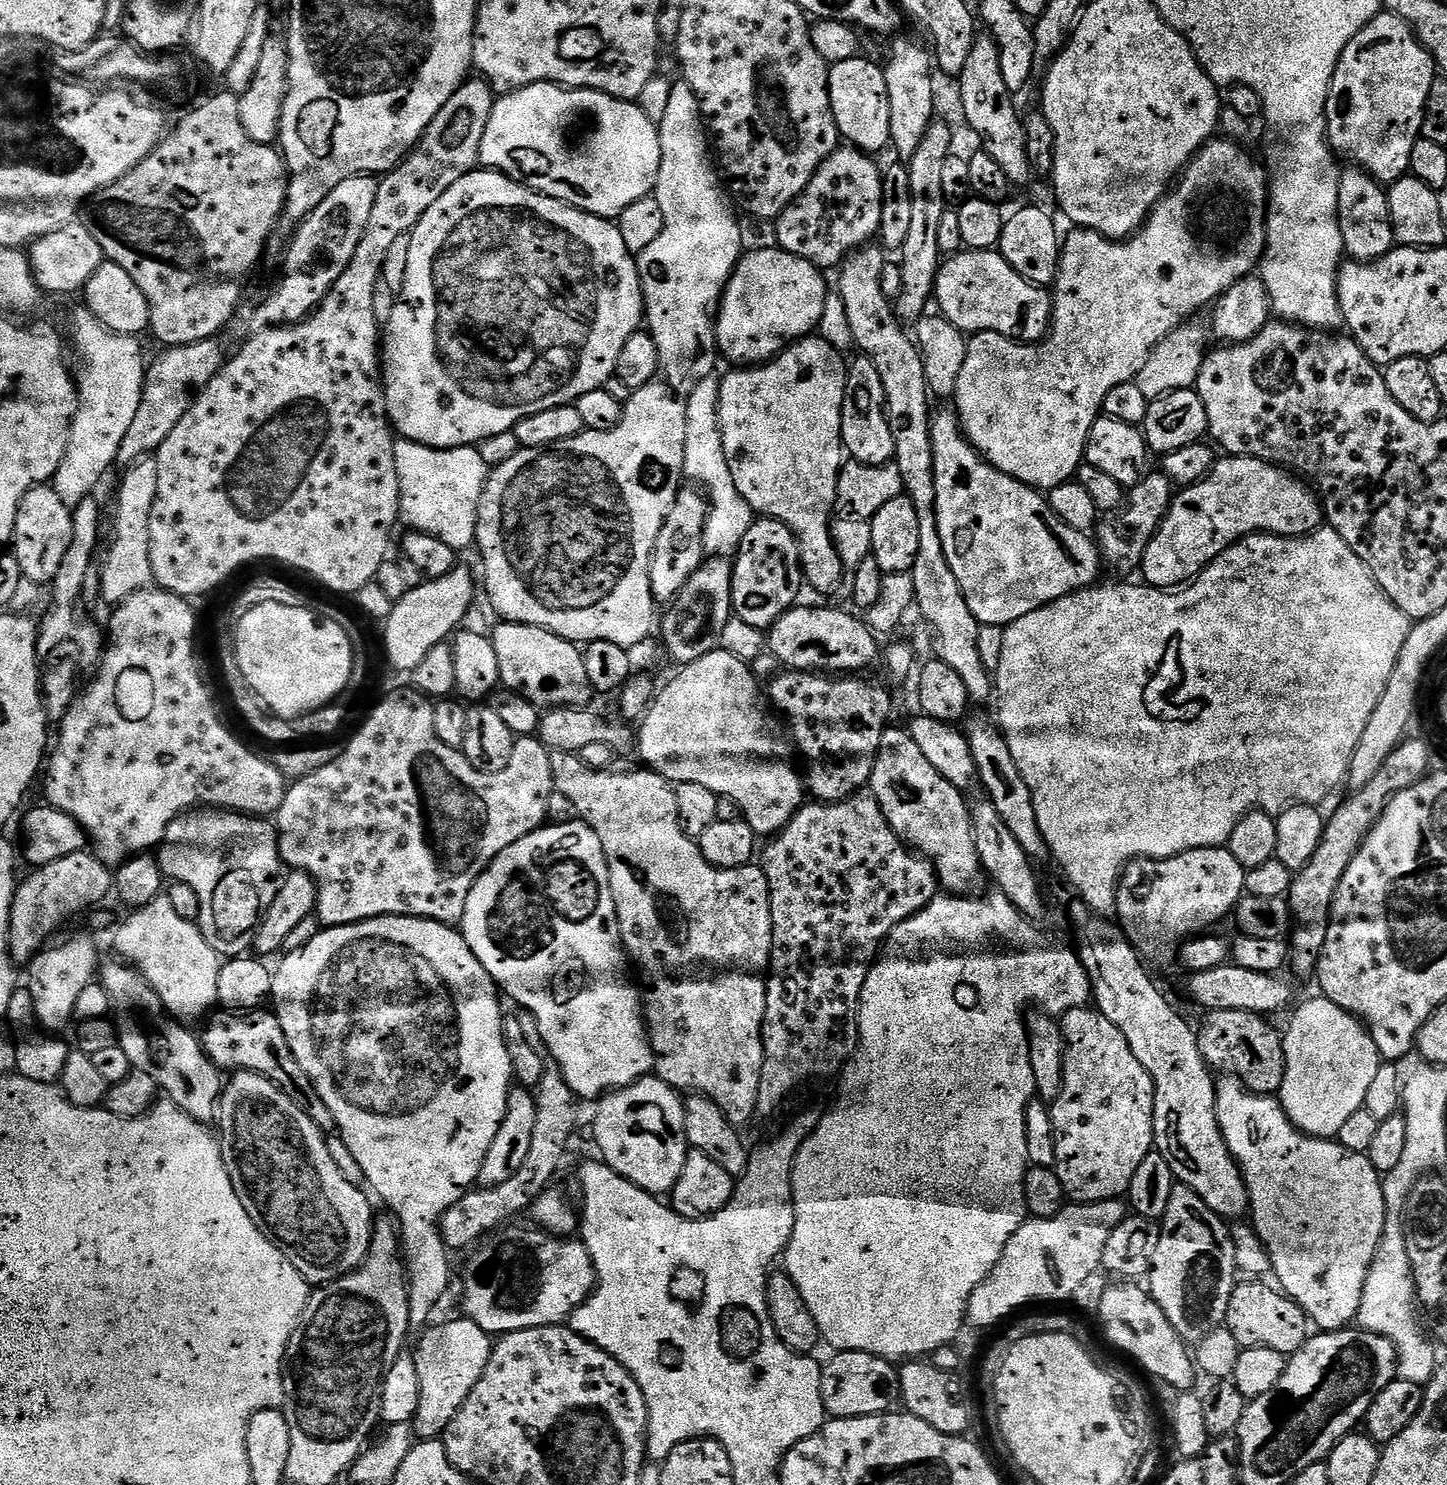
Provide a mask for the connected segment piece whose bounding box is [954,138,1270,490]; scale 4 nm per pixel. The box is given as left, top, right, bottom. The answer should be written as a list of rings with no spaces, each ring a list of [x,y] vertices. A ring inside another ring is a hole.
[[[1213,138],[1208,143],[1201,146],[1197,150],[1196,155],[1192,157],[1192,161],[1187,164],[1184,171],[1180,173],[1178,179],[1173,183],[1171,189],[1165,192],[1163,198],[1159,200],[1153,207],[1148,219],[1144,221],[1144,227],[1139,232],[1123,239],[1110,240],[1107,236],[1092,232],[1088,228],[1076,228],[1072,230],[1069,236],[1065,235],[1062,240],[1062,251],[1060,254],[1060,268],[1056,272],[1056,279],[1054,281],[1054,291],[1052,292],[1052,327],[1047,337],[1034,344],[1022,344],[1019,340],[1008,340],[1002,334],[994,334],[993,332],[978,332],[969,339],[968,349],[966,350],[966,362],[962,362],[962,374],[958,374],[958,386],[956,387],[956,395],[954,397],[954,411],[960,418],[960,426],[964,430],[964,438],[988,461],[993,464],[998,470],[1002,470],[1002,474],[1006,474],[1010,478],[1014,478],[1018,482],[1028,484],[1037,490],[1051,490],[1069,483],[1075,477],[1076,471],[1080,469],[1080,465],[1085,463],[1084,451],[1086,450],[1086,442],[1090,438],[1090,430],[1094,426],[1094,422],[1102,415],[1104,410],[1104,403],[1106,402],[1106,394],[1110,394],[1110,390],[1114,390],[1114,386],[1122,386],[1122,382],[1135,381],[1136,375],[1142,370],[1142,366],[1146,366],[1146,358],[1150,358],[1150,354],[1158,346],[1158,342],[1162,342],[1174,331],[1180,327],[1181,324],[1191,321],[1192,316],[1199,308],[1207,309],[1209,305],[1220,299],[1220,295],[1226,290],[1230,290],[1230,286],[1234,286],[1234,282],[1238,282],[1242,278],[1253,275],[1259,269],[1260,262],[1264,258],[1264,250],[1268,247],[1268,190],[1270,187],[1270,177],[1266,171],[1265,165],[1260,164],[1251,156],[1250,153],[1244,149],[1237,141],[1231,138]]]

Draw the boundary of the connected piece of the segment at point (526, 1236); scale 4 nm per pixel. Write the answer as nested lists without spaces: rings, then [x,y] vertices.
[[[516,1226],[497,1231],[471,1253],[464,1268],[463,1315],[489,1334],[563,1325],[596,1287],[596,1271],[584,1241],[550,1236],[532,1226],[512,1227]]]

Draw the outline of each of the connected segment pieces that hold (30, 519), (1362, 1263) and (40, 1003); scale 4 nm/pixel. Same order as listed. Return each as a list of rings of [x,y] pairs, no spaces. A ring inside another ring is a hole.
[[[39,484],[29,490],[18,506],[12,535],[11,549],[21,577],[41,586],[51,585],[54,574],[58,574],[58,566],[62,566],[62,557],[66,555],[66,550],[70,550],[73,534],[72,509],[62,502],[62,498],[58,498],[55,490],[48,484]]]
[[[1238,1082],[1224,1083],[1228,1084],[1221,1083],[1216,1090],[1216,1117],[1220,1123],[1220,1128],[1224,1131],[1224,1141],[1230,1154],[1240,1165],[1240,1175],[1244,1177],[1244,1189],[1248,1192],[1248,1212],[1250,1217],[1252,1216],[1250,1226],[1256,1232],[1261,1243],[1264,1244],[1265,1251],[1268,1252],[1271,1275],[1273,1277],[1276,1275],[1277,1281],[1275,1280],[1275,1283],[1278,1285],[1279,1291],[1295,1302],[1308,1315],[1309,1321],[1315,1327],[1317,1324],[1317,1329],[1320,1332],[1341,1331],[1349,1327],[1359,1317],[1360,1307],[1366,1302],[1364,1299],[1366,1278],[1372,1273],[1372,1263],[1386,1226],[1388,1207],[1384,1197],[1384,1181],[1381,1173],[1377,1172],[1365,1153],[1346,1150],[1346,1146],[1342,1146],[1332,1138],[1308,1136],[1306,1133],[1298,1131],[1290,1122],[1288,1115],[1284,1113],[1284,1108],[1275,1095],[1257,1096],[1255,1092],[1249,1092]]]
[[[76,936],[57,948],[45,947],[27,965],[28,980],[26,987],[28,993],[34,998],[36,1011],[35,1023],[45,1033],[60,1034],[60,1031],[71,1025],[74,1020],[74,1005],[86,986],[90,986],[98,976],[101,967],[100,952],[96,944],[88,936]]]

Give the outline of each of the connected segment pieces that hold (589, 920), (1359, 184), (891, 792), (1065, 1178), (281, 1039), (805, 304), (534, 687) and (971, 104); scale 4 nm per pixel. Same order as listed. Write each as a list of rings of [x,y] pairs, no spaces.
[[[583,822],[575,823],[549,823],[547,826],[537,828],[526,838],[514,842],[514,846],[506,846],[506,850],[502,850],[502,854],[498,854],[498,858],[492,861],[492,866],[482,873],[478,882],[474,882],[474,886],[470,890],[470,898],[466,898],[466,910],[462,914],[458,928],[464,933],[464,941],[470,946],[474,958],[478,958],[478,962],[482,962],[484,969],[496,981],[499,991],[507,999],[509,996],[514,1003],[520,1004],[516,1006],[529,1012],[539,1022],[542,1038],[546,1042],[550,1054],[556,1059],[562,1078],[566,1078],[566,1086],[570,1086],[570,1090],[581,1101],[592,1100],[591,1102],[596,1102],[607,1096],[609,1092],[616,1092],[619,1088],[625,1088],[638,1082],[644,1076],[653,1075],[656,1055],[652,1053],[652,1044],[648,1040],[641,989],[635,988],[631,978],[628,977],[630,960],[626,955],[624,942],[620,939],[618,914],[610,890],[608,863],[604,857],[604,851],[598,842],[598,834],[594,834],[594,830],[590,830],[587,824]]]
[[[1348,166],[1341,171],[1338,182],[1338,218],[1336,221],[1342,230],[1345,253],[1353,260],[1365,262],[1377,260],[1392,251],[1396,244],[1385,185],[1379,184],[1363,168]]]
[[[889,726],[884,729],[882,734],[882,742],[878,746],[878,754],[876,755],[876,761],[874,762],[874,770],[872,771],[872,778],[870,781],[870,791],[875,800],[880,803],[880,809],[882,814],[886,818],[888,825],[894,830],[894,834],[898,834],[898,838],[904,841],[909,848],[920,853],[925,860],[932,862],[932,869],[936,871],[936,879],[939,887],[943,889],[945,893],[962,896],[965,898],[971,897],[972,892],[980,883],[985,883],[986,873],[980,866],[980,859],[978,858],[978,850],[974,850],[974,838],[972,837],[972,819],[968,813],[970,804],[966,799],[964,801],[965,793],[961,789],[956,788],[950,782],[946,782],[946,778],[942,778],[942,774],[938,774],[938,770],[934,770],[934,766],[930,766],[930,761],[922,755],[922,750],[914,742],[914,738],[903,727],[895,728],[895,726]]]
[[[1095,1007],[1075,1008],[1062,1018],[1064,1034],[1064,1081],[1050,1111],[1054,1122],[1054,1171],[1064,1187],[1065,1197],[1077,1204],[1097,1204],[1103,1200],[1119,1200],[1134,1182],[1142,1158],[1154,1151],[1154,1086],[1150,1074],[1134,1058],[1134,1050],[1126,1046],[1122,1030]]]
[[[220,1010],[202,1032],[204,1052],[212,1059],[213,1064],[221,1070],[233,1072],[253,1072],[265,1076],[274,1086],[278,1086],[304,1113],[320,1127],[321,1132],[336,1132],[336,1119],[326,1110],[326,1102],[318,1094],[316,1087],[306,1078],[306,1070],[298,1066],[298,1058],[294,1058],[294,1050],[290,1050],[290,1042],[286,1042],[286,1034],[280,1025],[275,1011],[248,1010],[237,1014],[232,1010]]]
[[[778,246],[756,248],[753,252],[745,251],[724,294],[720,297],[720,306],[714,317],[716,326],[716,347],[719,355],[729,360],[732,366],[760,366],[780,355],[790,344],[803,340],[819,329],[830,285],[824,281],[825,273],[815,264],[806,262],[789,252],[783,252]]]
[[[507,622],[497,625],[490,632],[490,639],[494,654],[498,654],[500,683],[507,691],[522,694],[544,710],[587,705],[587,700],[594,696],[594,689],[586,674],[584,653],[577,645],[538,626]]]
[[[988,34],[977,35],[974,46],[970,46],[970,58],[966,58],[966,66],[960,71],[960,108],[964,111],[964,120],[972,127],[974,135],[980,139],[979,147],[1002,170],[1006,178],[1017,189],[1024,188],[1034,180],[1030,158],[1026,154],[1026,134],[1022,112],[1016,109],[1014,93],[1006,86],[1002,78],[1002,67],[999,61],[999,47]]]

